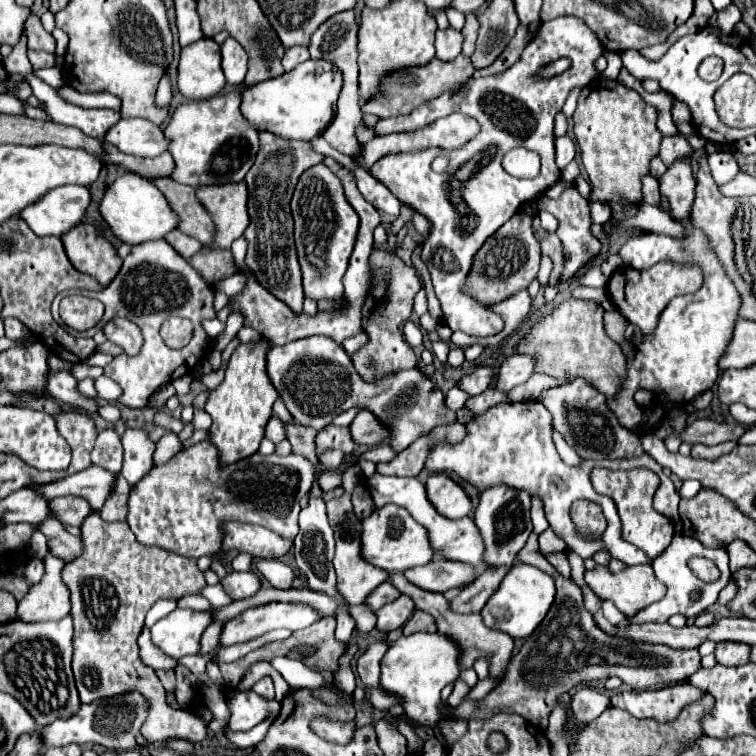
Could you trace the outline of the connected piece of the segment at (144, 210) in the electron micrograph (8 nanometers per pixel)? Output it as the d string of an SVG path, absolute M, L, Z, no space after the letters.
M125 172L119 176L105 192L101 202L101 216L111 226L113 234L121 238L127 244L141 244L149 240L159 240L167 232L175 230L179 226L177 212L169 206L167 198L161 194L161 190L147 178L141 178L137 174Z

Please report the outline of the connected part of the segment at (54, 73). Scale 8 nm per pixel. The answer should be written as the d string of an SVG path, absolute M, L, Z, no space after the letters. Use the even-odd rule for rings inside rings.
M56 67L39 69L34 71L34 74L54 88L59 88L65 84L61 69Z

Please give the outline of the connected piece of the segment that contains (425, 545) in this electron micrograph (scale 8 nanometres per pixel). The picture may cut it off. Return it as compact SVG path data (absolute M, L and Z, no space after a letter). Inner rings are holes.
M385 504L383 508L377 508L371 516L363 520L363 558L383 570L391 572L405 572L415 566L427 564L435 550L431 548L427 530L407 512L407 508L397 504Z

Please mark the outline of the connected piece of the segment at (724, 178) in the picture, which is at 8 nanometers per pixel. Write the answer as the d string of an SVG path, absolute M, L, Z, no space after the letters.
M729 150L709 154L709 164L711 164L711 174L719 186L731 182L741 170L739 160Z

